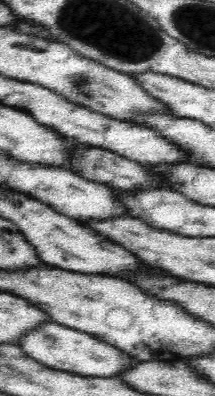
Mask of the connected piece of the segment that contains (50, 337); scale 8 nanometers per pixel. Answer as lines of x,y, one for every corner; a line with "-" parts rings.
45,325
39,331
29,333
21,347
29,357
39,361
45,367
53,367
55,371
69,371
73,375
85,375
91,379
111,379
111,377
121,377
129,369
137,365
137,361
131,355
125,355
117,347
111,347
109,343
103,343
91,335
85,335
81,331
73,331
61,325

